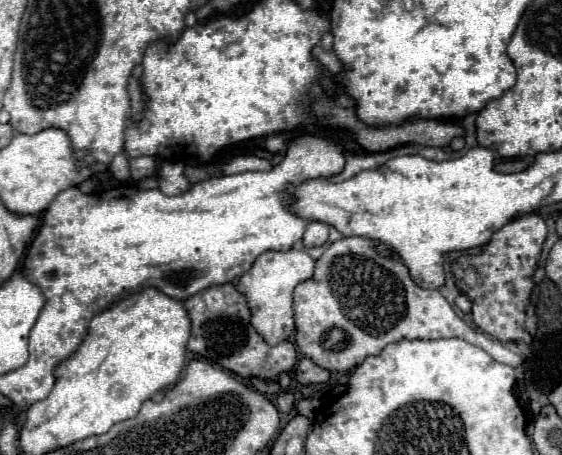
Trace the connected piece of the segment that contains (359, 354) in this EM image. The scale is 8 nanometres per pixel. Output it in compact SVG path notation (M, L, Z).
M350 236L330 244L316 260L314 276L294 290L296 346L318 366L344 372L358 366L366 356L380 354L388 344L400 340L464 338L484 348L494 360L518 368L524 358L510 352L502 342L470 328L438 290L424 290L410 278L408 268L398 254L384 256L376 250L378 242Z

